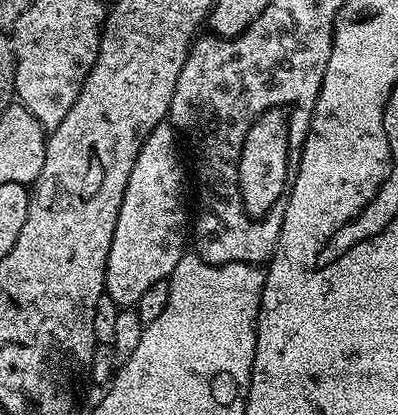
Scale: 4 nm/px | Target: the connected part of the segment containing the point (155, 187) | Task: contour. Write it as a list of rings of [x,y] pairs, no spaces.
[[[164,124],[153,128],[137,152],[129,184],[121,200],[117,228],[107,261],[105,293],[120,308],[138,307],[141,296],[153,284],[167,282],[173,268],[183,259],[183,241],[189,238],[189,206],[183,203],[183,166],[179,163],[179,146],[175,143],[177,131]]]

